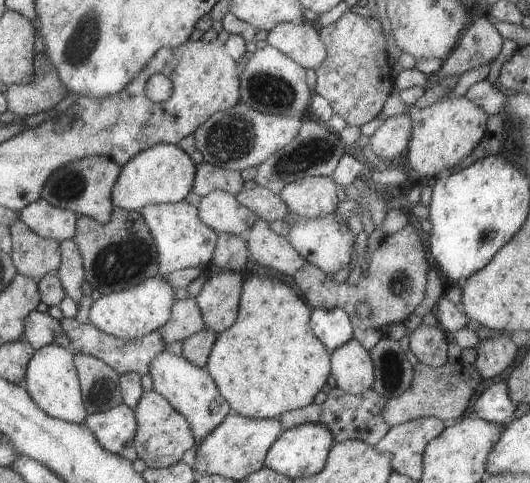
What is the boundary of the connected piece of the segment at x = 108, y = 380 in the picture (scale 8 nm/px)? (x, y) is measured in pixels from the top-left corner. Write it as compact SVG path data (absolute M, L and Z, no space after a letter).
M73 353L81 399L87 414L103 413L123 402L119 374L101 360L82 353Z

